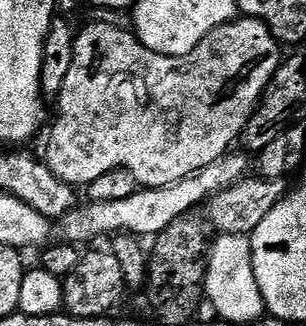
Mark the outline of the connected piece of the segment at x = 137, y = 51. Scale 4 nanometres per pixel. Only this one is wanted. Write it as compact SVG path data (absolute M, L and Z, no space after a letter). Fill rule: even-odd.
M239 18L228 22L224 26L212 30L212 34L208 34L208 38L204 38L204 42L200 42L200 46L196 46L196 50L192 50L192 54L183 56L156 54L144 47L133 31L126 29L125 32L124 29L118 28L117 23L93 23L88 25L83 32L79 31L74 37L72 67L68 69L68 78L64 78L61 94L56 97L58 117L55 118L54 125L50 128L50 141L47 142L46 153L44 153L46 165L50 167L52 174L56 174L56 178L60 178L65 184L71 186L79 186L78 184L89 186L92 182L96 182L96 178L100 178L100 174L108 174L108 170L117 168L128 170L142 188L163 188L172 182L180 182L180 178L197 176L200 170L204 170L204 166L216 162L233 149L230 147L233 146L234 140L236 144L236 141L245 132L246 124L257 109L259 101L265 93L265 88L284 59L284 52L278 39L271 34L263 20Z

